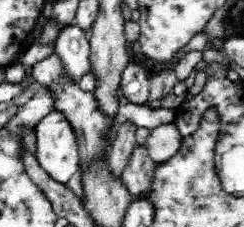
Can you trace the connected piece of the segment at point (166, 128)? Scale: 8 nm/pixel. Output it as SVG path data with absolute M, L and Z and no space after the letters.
M174 123L162 124L152 128L144 142L149 156L156 163L163 163L179 152L184 136Z

